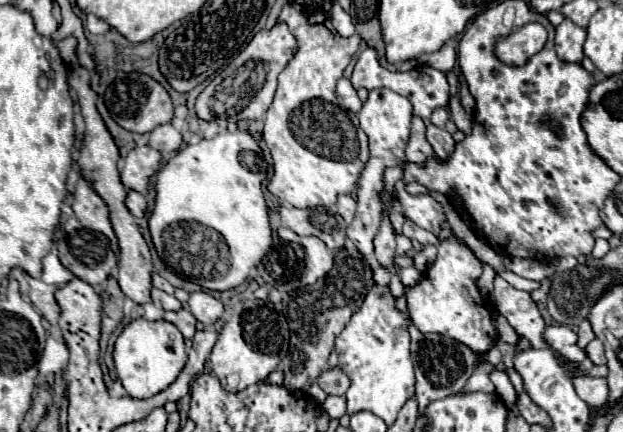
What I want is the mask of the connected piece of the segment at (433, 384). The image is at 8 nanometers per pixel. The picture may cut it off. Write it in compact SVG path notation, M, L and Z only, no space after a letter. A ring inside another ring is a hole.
M413 324L409 326L409 334L411 334L411 356L417 378L415 396L419 402L419 412L423 412L429 402L459 392L481 360L485 364L495 364L495 366L501 364L501 352L495 346L491 348L491 352L485 352L483 356L475 356L475 352L471 352L471 348L467 348L465 344L459 344L457 340L439 334L421 334Z

